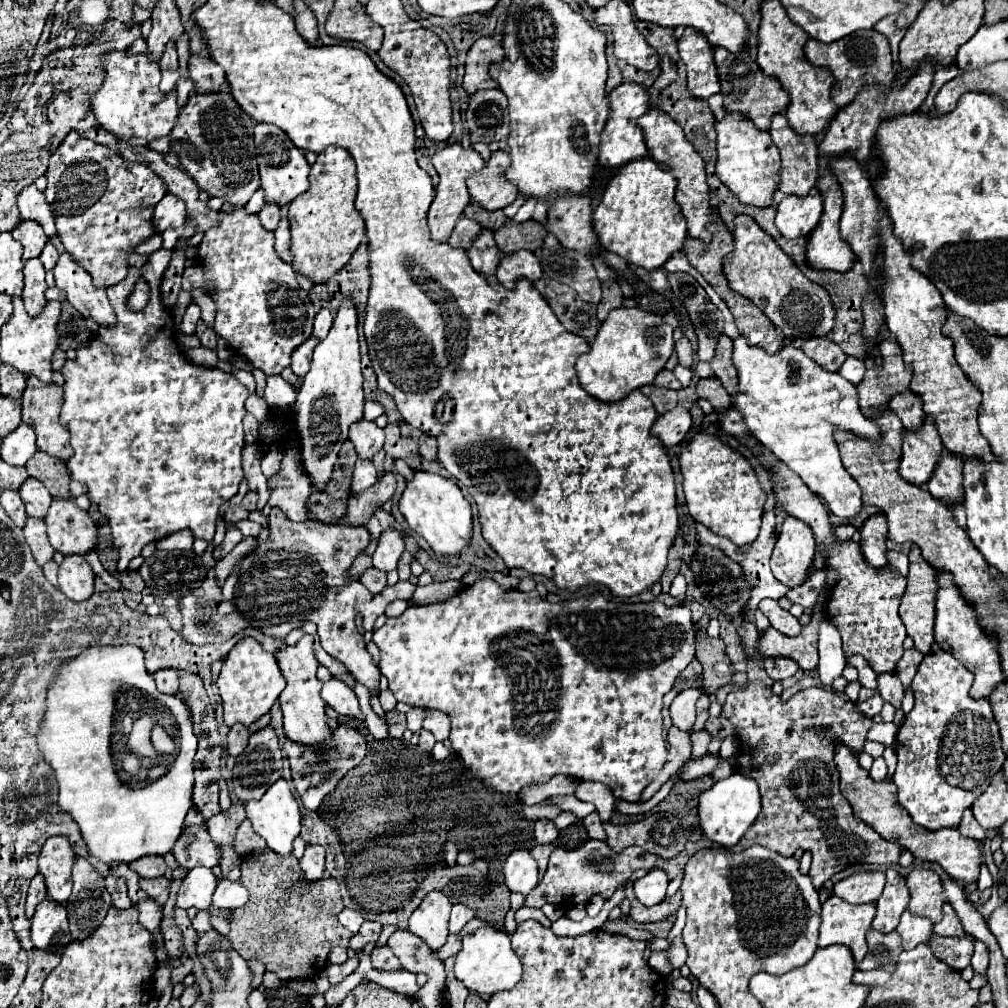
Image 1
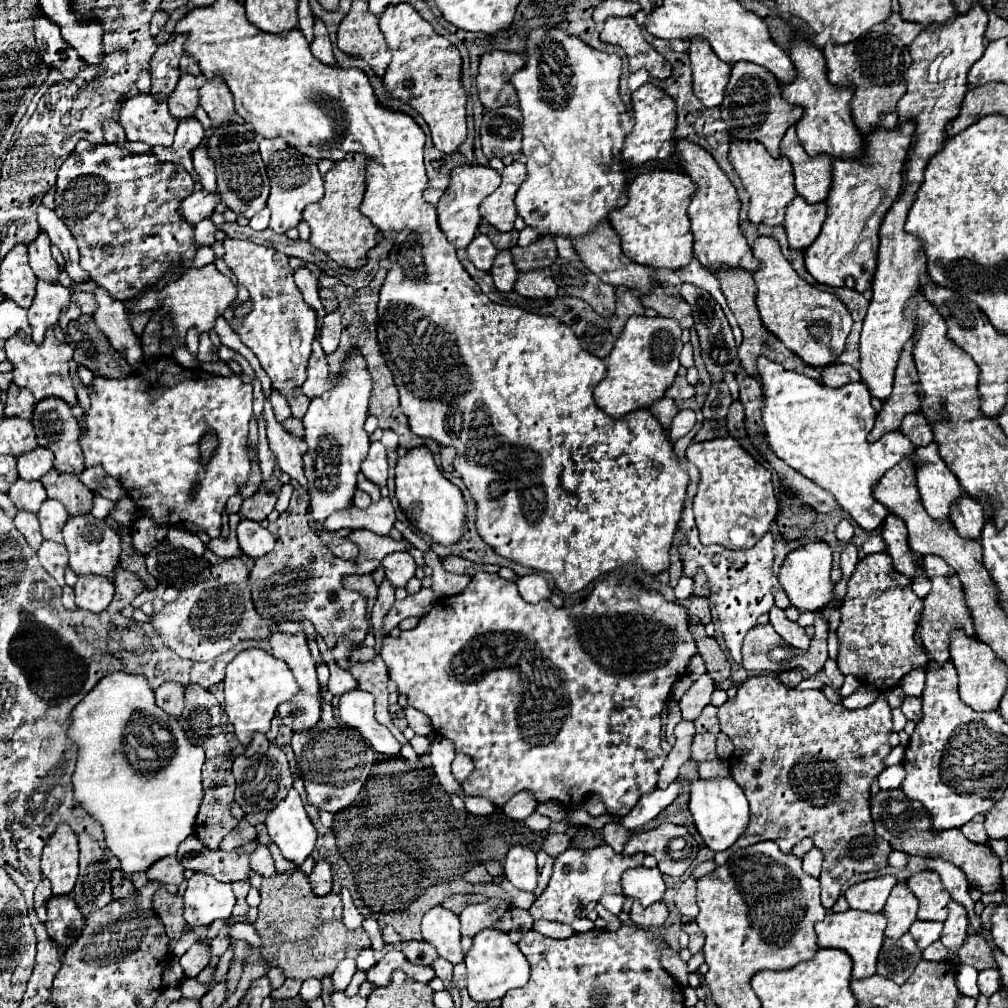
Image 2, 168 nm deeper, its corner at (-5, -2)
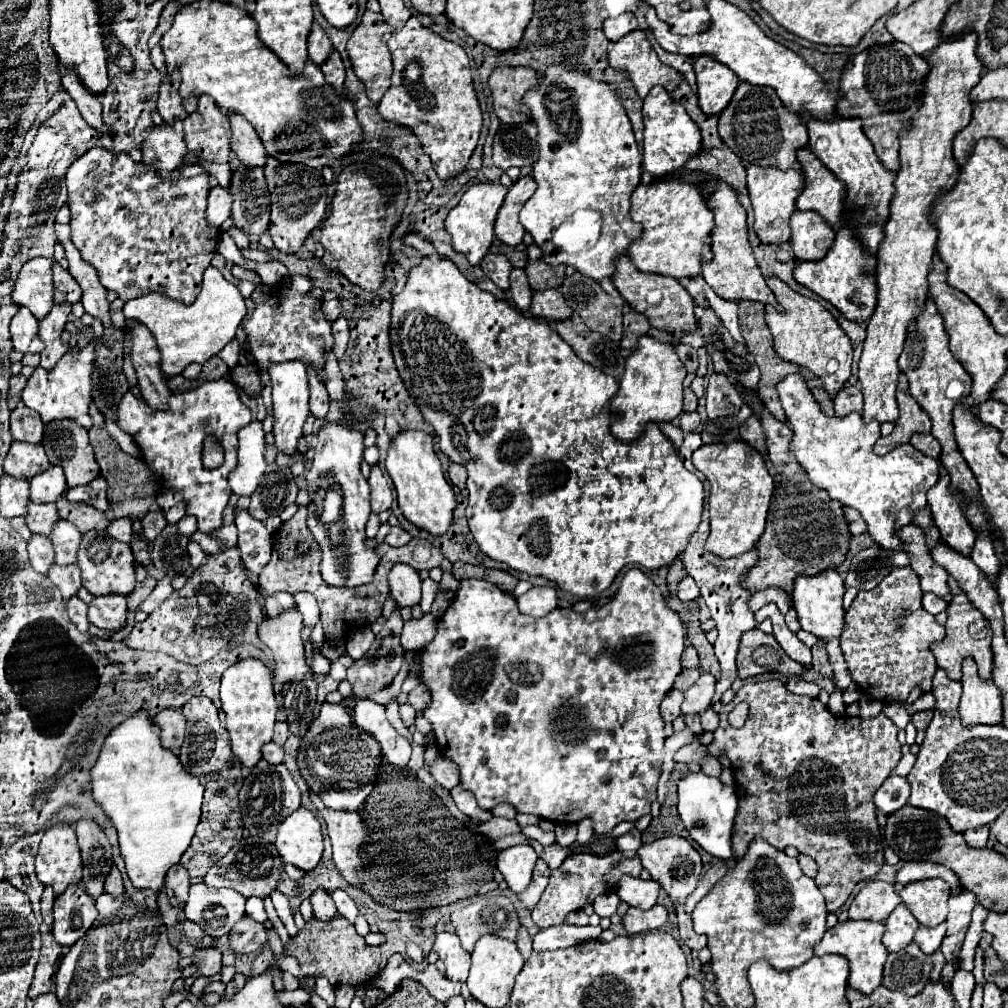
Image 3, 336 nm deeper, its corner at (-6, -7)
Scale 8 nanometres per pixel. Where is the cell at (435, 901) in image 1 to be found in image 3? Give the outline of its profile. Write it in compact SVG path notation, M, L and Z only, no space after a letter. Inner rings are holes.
M441 932L435 938L433 950L439 954L439 960L445 964L445 976L453 982L465 982L469 974L469 952L459 944L459 938L449 932Z

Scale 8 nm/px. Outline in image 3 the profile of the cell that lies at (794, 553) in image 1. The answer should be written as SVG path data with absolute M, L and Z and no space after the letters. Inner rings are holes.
M825 570L823 574L819 574L815 578L797 578L795 590L793 590L793 606L797 610L801 628L805 632L811 632L813 636L817 636L823 642L839 638L845 628L843 594L845 594L845 582L835 570Z

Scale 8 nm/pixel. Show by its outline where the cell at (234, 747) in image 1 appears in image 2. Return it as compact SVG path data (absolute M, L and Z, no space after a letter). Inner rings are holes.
M254 733L250 745L246 745L244 755L246 755L246 757L252 757L254 753L266 753L268 747L270 747L270 741L266 739L266 735L262 735L262 733Z

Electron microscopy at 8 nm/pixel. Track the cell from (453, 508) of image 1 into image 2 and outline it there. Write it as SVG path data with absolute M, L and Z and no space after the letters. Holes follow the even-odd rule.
M414 447L404 457L398 459L396 465L396 497L400 501L400 509L406 513L408 521L430 535L436 543L444 547L452 547L462 539L466 525L468 505L460 487L442 477L440 469L434 463L432 453L426 447Z

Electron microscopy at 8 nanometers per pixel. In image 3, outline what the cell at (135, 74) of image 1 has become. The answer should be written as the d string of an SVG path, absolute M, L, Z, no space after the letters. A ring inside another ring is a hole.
M183 122L165 126L153 126L147 130L147 142L143 142L143 162L155 166L161 178L171 178L171 172L185 166L187 146L183 138Z

